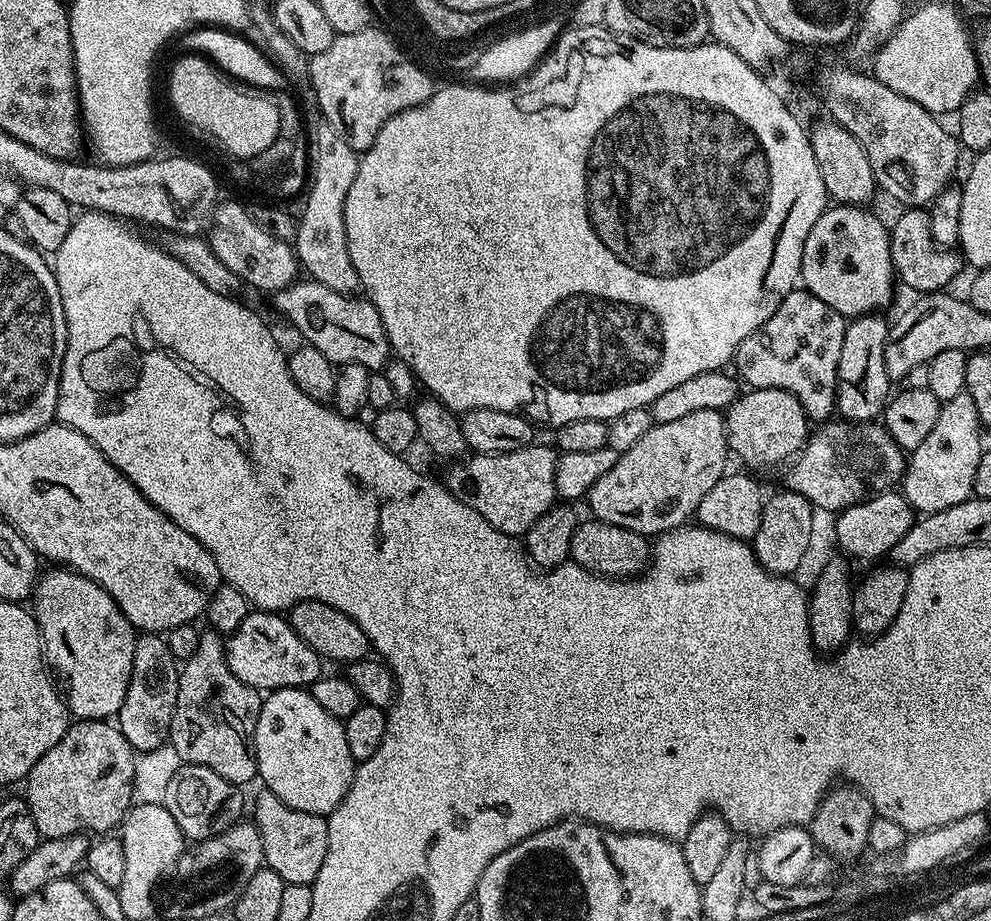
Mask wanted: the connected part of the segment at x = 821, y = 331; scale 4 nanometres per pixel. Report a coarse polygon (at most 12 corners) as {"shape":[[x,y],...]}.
{"shape":[[807,290],[740,343],[749,389],[836,412],[845,316]]}

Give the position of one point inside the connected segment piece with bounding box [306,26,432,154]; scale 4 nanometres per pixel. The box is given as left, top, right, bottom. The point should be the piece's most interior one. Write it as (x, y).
(360, 81)

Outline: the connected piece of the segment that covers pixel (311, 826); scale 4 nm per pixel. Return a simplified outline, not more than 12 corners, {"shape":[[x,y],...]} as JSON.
{"shape":[[257,794],[250,816],[266,867],[311,885],[326,859],[327,819]]}

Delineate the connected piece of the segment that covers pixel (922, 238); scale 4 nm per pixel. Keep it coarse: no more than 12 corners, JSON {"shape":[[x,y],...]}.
{"shape":[[924,208],[891,221],[895,279],[916,294],[942,292],[960,272]]}

